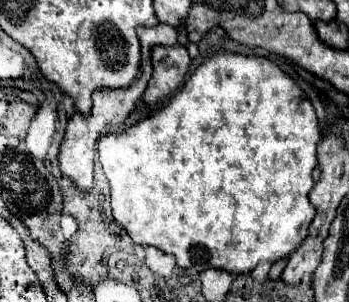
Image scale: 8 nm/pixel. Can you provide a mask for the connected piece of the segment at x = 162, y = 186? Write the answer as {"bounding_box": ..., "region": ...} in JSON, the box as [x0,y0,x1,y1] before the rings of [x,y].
{"bounding_box":[98,53,320,275],"region":[[[226,53],[226,55],[214,55],[206,63],[202,63],[190,75],[190,79],[184,83],[184,87],[168,101],[166,107],[158,109],[148,119],[138,121],[136,125],[128,127],[120,135],[102,137],[98,143],[98,153],[100,153],[102,169],[110,181],[112,217],[132,237],[132,241],[136,245],[152,245],[164,253],[174,255],[178,267],[182,267],[182,269],[196,269],[198,273],[202,273],[204,269],[222,269],[232,275],[246,275],[258,263],[262,263],[262,261],[276,263],[280,259],[286,259],[294,249],[300,247],[300,243],[308,231],[308,225],[314,219],[314,207],[308,201],[308,193],[314,187],[312,171],[318,165],[318,153],[316,153],[318,141],[320,141],[320,131],[318,131],[316,113],[314,113],[310,101],[302,95],[302,91],[294,85],[294,81],[288,75],[284,75],[268,59]]]}

